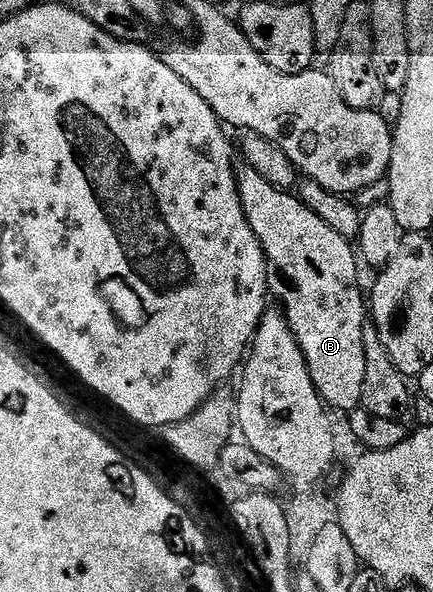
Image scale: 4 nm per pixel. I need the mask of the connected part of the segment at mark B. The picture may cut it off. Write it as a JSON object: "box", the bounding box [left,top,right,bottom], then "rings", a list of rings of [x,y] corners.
{"box":[237,165,368,413],"rings":[[[242,165],[237,168],[240,205],[252,233],[260,241],[266,254],[270,295],[278,298],[288,325],[300,345],[310,370],[314,387],[322,402],[335,412],[349,413],[359,410],[364,393],[364,328],[368,326],[368,303],[364,291],[358,288],[360,259],[351,240],[344,238],[332,225],[328,225],[297,194],[274,187],[256,169]]]}

